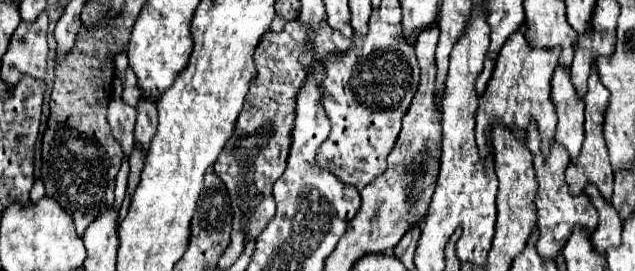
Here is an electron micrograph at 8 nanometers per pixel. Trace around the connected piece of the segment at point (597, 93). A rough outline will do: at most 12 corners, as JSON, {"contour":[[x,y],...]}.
{"contour":[[595,65],[587,85],[585,141],[565,169],[571,193],[595,183],[613,193],[603,113],[609,93]]}

